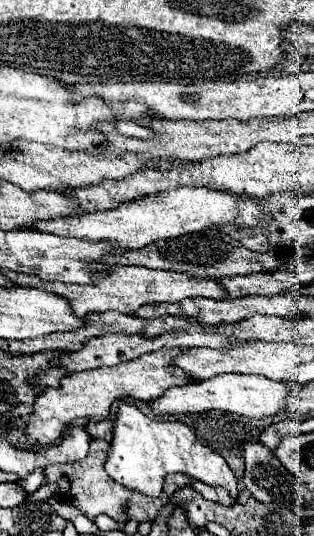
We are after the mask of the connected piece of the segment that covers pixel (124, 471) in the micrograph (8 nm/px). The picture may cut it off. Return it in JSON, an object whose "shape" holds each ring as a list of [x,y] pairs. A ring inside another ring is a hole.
{"shape":[[[120,403],[118,407],[110,457],[106,461],[106,473],[116,483],[128,489],[146,493],[148,497],[160,495],[162,481],[168,473],[184,473],[206,485],[216,485],[216,487],[220,485],[234,499],[238,495],[238,483],[232,469],[216,451],[202,445],[188,425],[180,421],[148,419],[138,407],[128,405],[128,403]]]}

